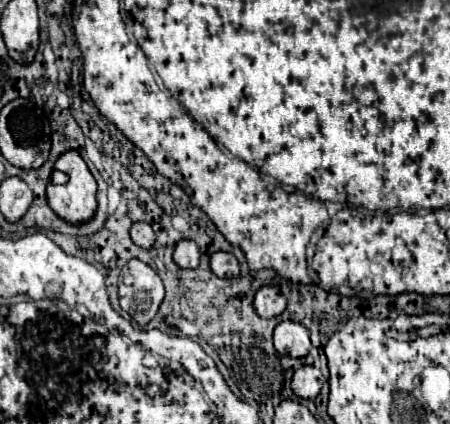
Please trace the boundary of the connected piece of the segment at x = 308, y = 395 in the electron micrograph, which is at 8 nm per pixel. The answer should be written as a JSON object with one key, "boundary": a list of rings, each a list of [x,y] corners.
{"boundary":[[[302,366],[294,372],[294,380],[292,380],[292,390],[298,398],[306,398],[306,400],[314,400],[320,394],[320,388],[324,384],[324,376],[318,368],[314,366]]]}

